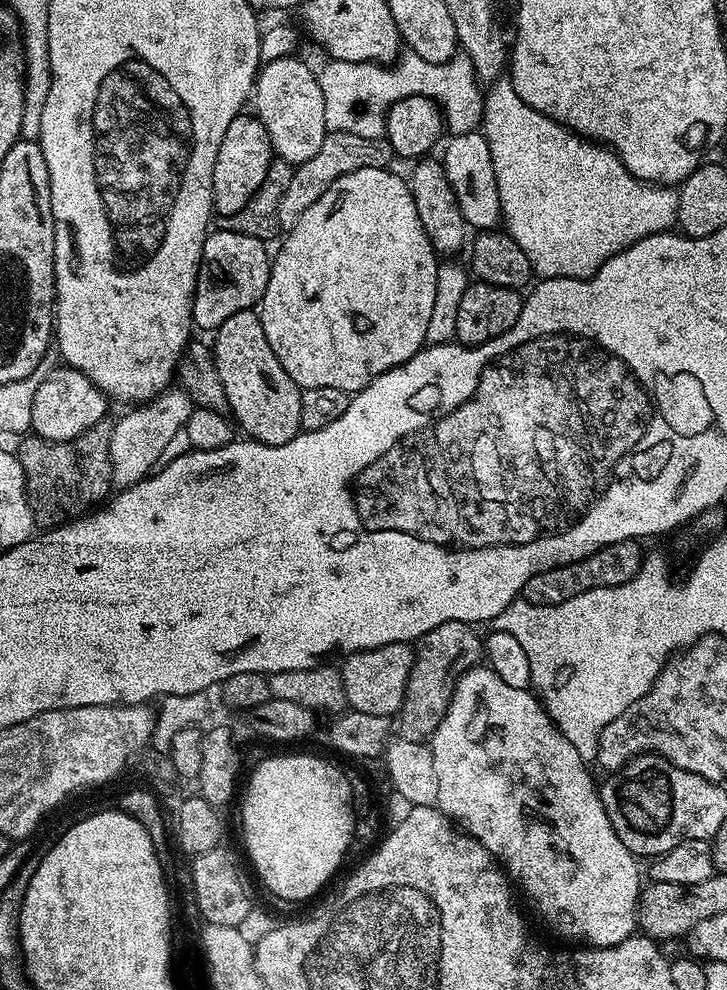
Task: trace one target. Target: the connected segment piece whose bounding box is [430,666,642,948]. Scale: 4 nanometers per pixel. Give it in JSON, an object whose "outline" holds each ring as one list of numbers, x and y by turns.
{"outline":[[490,666,463,669,458,679,451,685,448,708,438,722,430,747,434,758,434,774,438,774,438,798,435,807,439,808,453,824,463,829,469,836,473,836,502,865,505,873,514,881,515,887,517,889,520,887,532,899,532,904,540,911,541,918,558,935,580,940,576,942,583,942,593,948,609,948,637,931,642,868,636,865,639,864,637,857,632,855,632,851,622,842,622,838,614,834,614,826,610,826,610,818,606,818,606,810,600,801,597,781,592,781,592,776,588,773,589,765,578,754,578,750,574,750,574,746,570,746,566,737,556,729,556,723,544,711,543,703,528,688,506,686,506,682,502,682,502,678,498,678,498,674]]}

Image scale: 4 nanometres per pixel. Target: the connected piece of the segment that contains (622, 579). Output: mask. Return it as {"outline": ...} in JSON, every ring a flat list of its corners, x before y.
{"outline":[[635,539,608,544,604,548,599,548,597,552,591,552,586,558,534,574,534,578,526,582,523,599,529,600,531,604,557,604,566,602,566,598,586,594,586,590,622,586,640,573,646,559,645,553,640,553,640,548,636,544,639,543]]}

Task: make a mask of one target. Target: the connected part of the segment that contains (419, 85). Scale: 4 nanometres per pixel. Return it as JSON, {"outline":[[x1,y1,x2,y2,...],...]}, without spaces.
{"outline":[[409,52,398,56,393,66,341,60,330,60,327,63,318,74,324,96,327,131,381,139,389,106,402,98,416,96,430,97,439,104,444,115,445,129,451,135,477,131,483,123,484,92,474,74,473,63,463,54,452,56,445,63,427,62]]}

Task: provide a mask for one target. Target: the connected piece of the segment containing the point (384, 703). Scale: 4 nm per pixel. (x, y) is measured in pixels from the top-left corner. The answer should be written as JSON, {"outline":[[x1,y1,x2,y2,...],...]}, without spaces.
{"outline":[[394,642,381,648,349,652,339,665,342,690,346,692,346,705,351,711,395,717,404,701,404,691,416,654,411,643]]}

